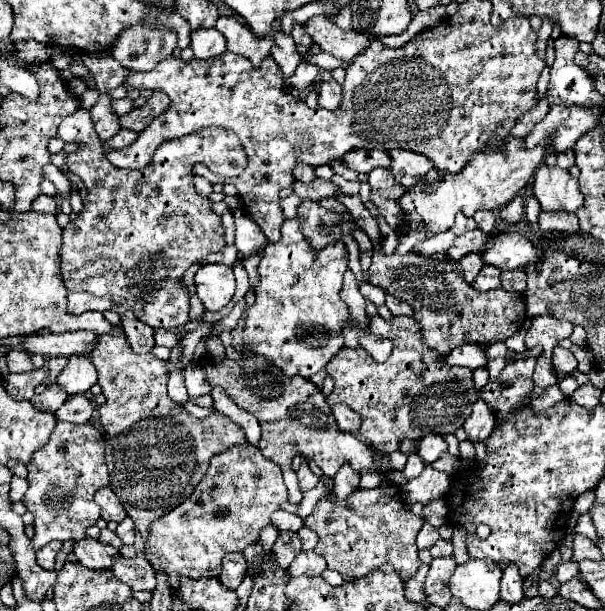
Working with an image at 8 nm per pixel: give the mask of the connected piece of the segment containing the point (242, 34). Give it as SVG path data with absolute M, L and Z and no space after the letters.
M220 16L216 20L216 30L224 34L224 38L228 42L226 44L228 52L234 52L234 54L240 54L240 56L248 58L254 64L254 68L260 68L262 60L266 56L270 56L274 40L268 38L268 36L258 40L258 36L254 36L250 32L250 28L244 26L242 22L238 22L236 18Z

